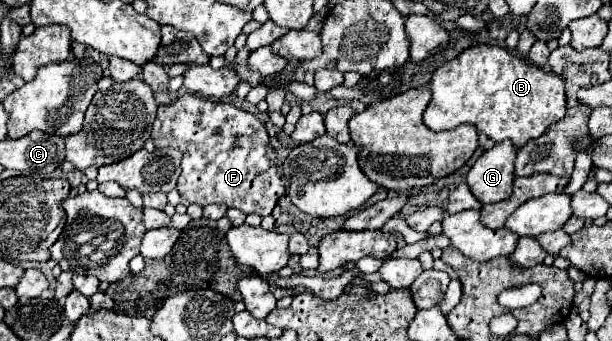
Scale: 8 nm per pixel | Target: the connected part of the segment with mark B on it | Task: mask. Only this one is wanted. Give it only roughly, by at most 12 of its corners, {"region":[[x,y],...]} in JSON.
{"region":[[475,44],[431,74],[425,126],[521,148],[567,110],[565,82]]}

